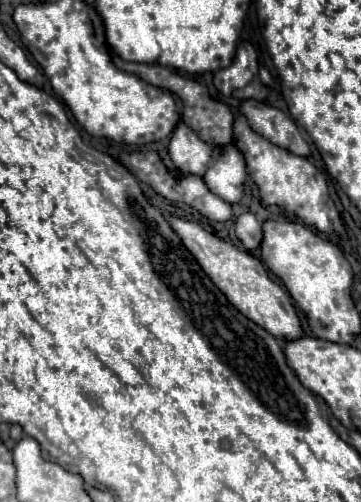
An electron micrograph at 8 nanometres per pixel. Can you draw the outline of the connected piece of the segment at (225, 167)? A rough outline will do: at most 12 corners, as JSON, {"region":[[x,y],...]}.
{"region":[[226,144],[204,182],[224,202],[238,202],[246,162]]}

